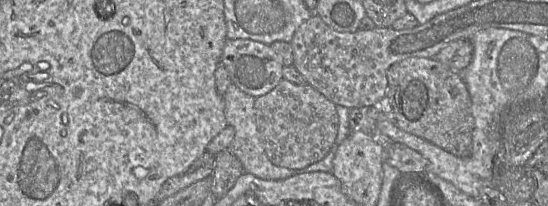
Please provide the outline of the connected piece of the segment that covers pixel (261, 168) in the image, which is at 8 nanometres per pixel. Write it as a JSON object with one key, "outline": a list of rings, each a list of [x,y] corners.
{"outline":[[[231,83],[226,92],[224,93],[225,101],[225,117],[228,125],[232,126],[235,130],[235,137],[229,146],[229,150],[240,160],[244,168],[244,172],[253,174],[254,176],[264,180],[283,180],[288,177],[309,173],[314,171],[322,171],[332,173],[333,159],[339,145],[349,136],[349,110],[347,107],[337,105],[337,113],[339,118],[338,134],[329,153],[320,161],[313,163],[302,169],[288,169],[274,165],[267,157],[263,144],[259,138],[259,131],[257,129],[254,102],[255,97],[243,92],[235,84]]]}

